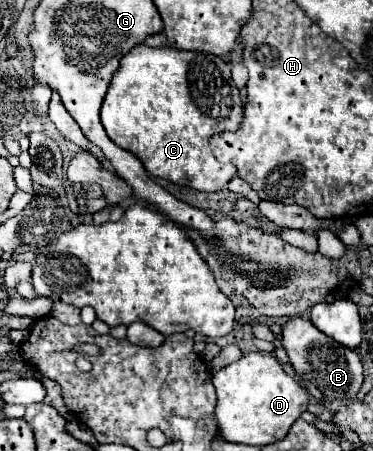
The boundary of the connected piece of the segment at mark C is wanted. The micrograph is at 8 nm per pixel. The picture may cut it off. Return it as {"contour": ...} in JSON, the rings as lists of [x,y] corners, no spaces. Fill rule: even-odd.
{"contour":[[[145,44],[135,46],[121,58],[121,66],[113,74],[111,86],[101,106],[101,122],[107,136],[117,146],[133,152],[143,162],[149,174],[203,192],[217,192],[225,188],[225,184],[237,174],[235,166],[217,162],[207,140],[213,134],[237,130],[241,118],[241,96],[239,90],[233,86],[231,68],[225,58],[173,48],[149,48]]]}

